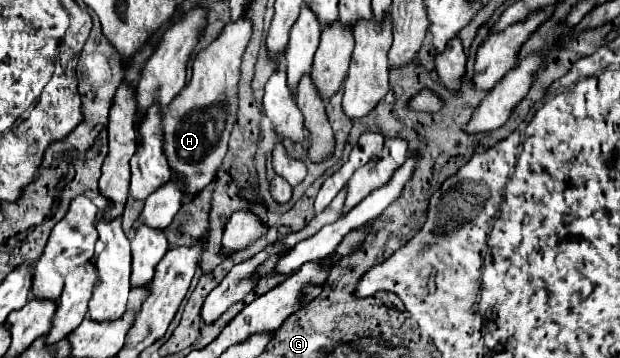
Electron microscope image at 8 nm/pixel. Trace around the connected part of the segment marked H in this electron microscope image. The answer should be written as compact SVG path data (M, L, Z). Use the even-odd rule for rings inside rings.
M239 18L237 22L225 24L223 32L193 60L193 78L187 88L183 88L177 98L163 110L163 138L165 138L165 154L169 158L169 166L181 178L189 178L189 194L205 188L217 174L225 154L231 128L237 120L237 104L239 104L239 78L241 78L241 60L243 52L251 40L251 20Z

